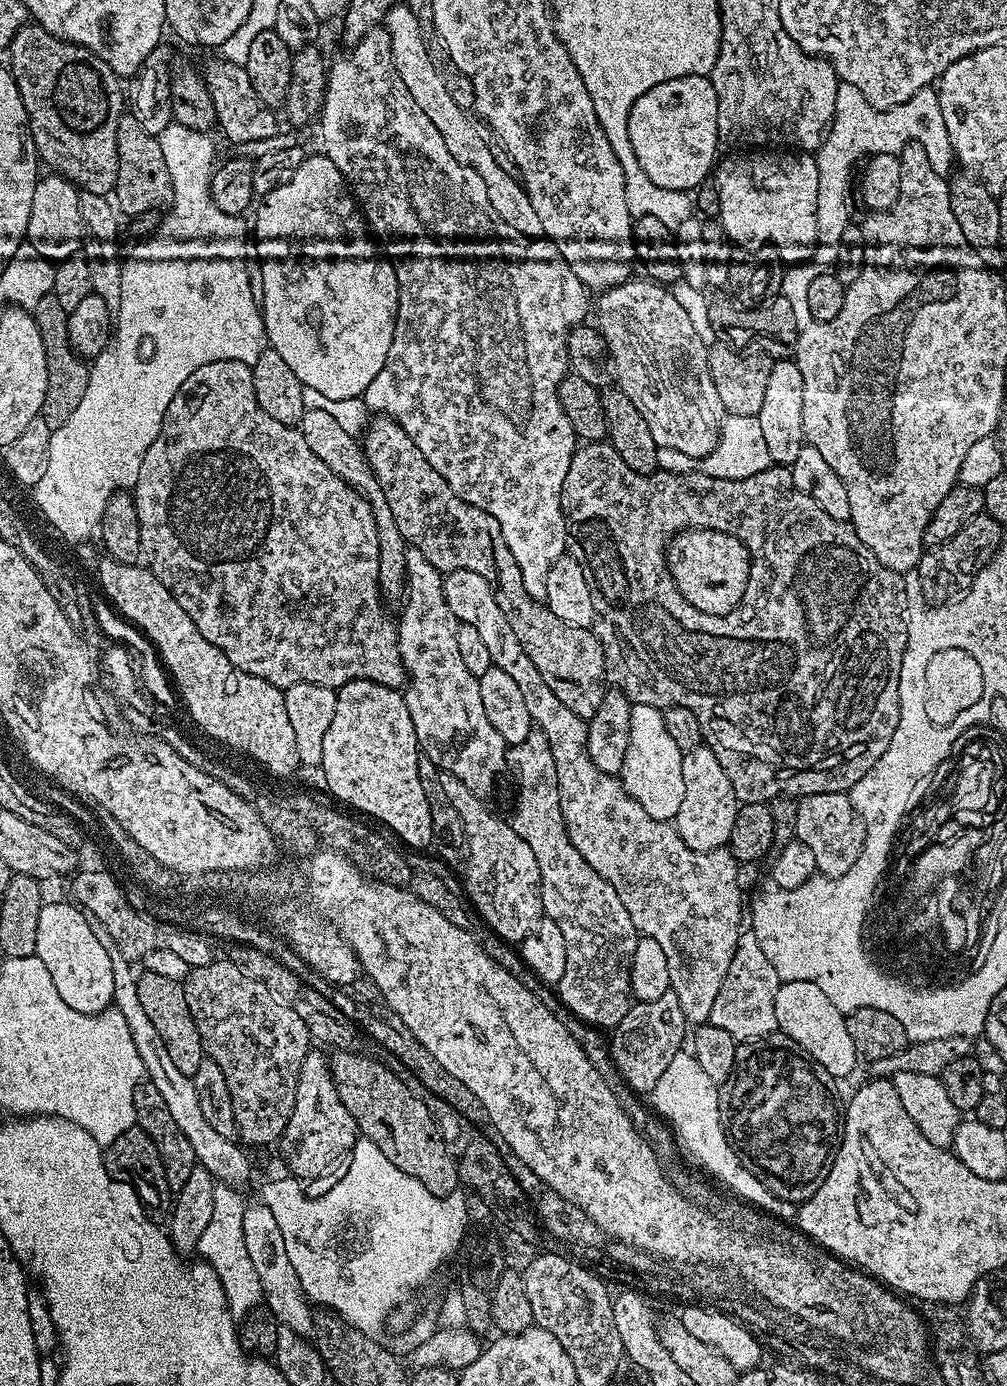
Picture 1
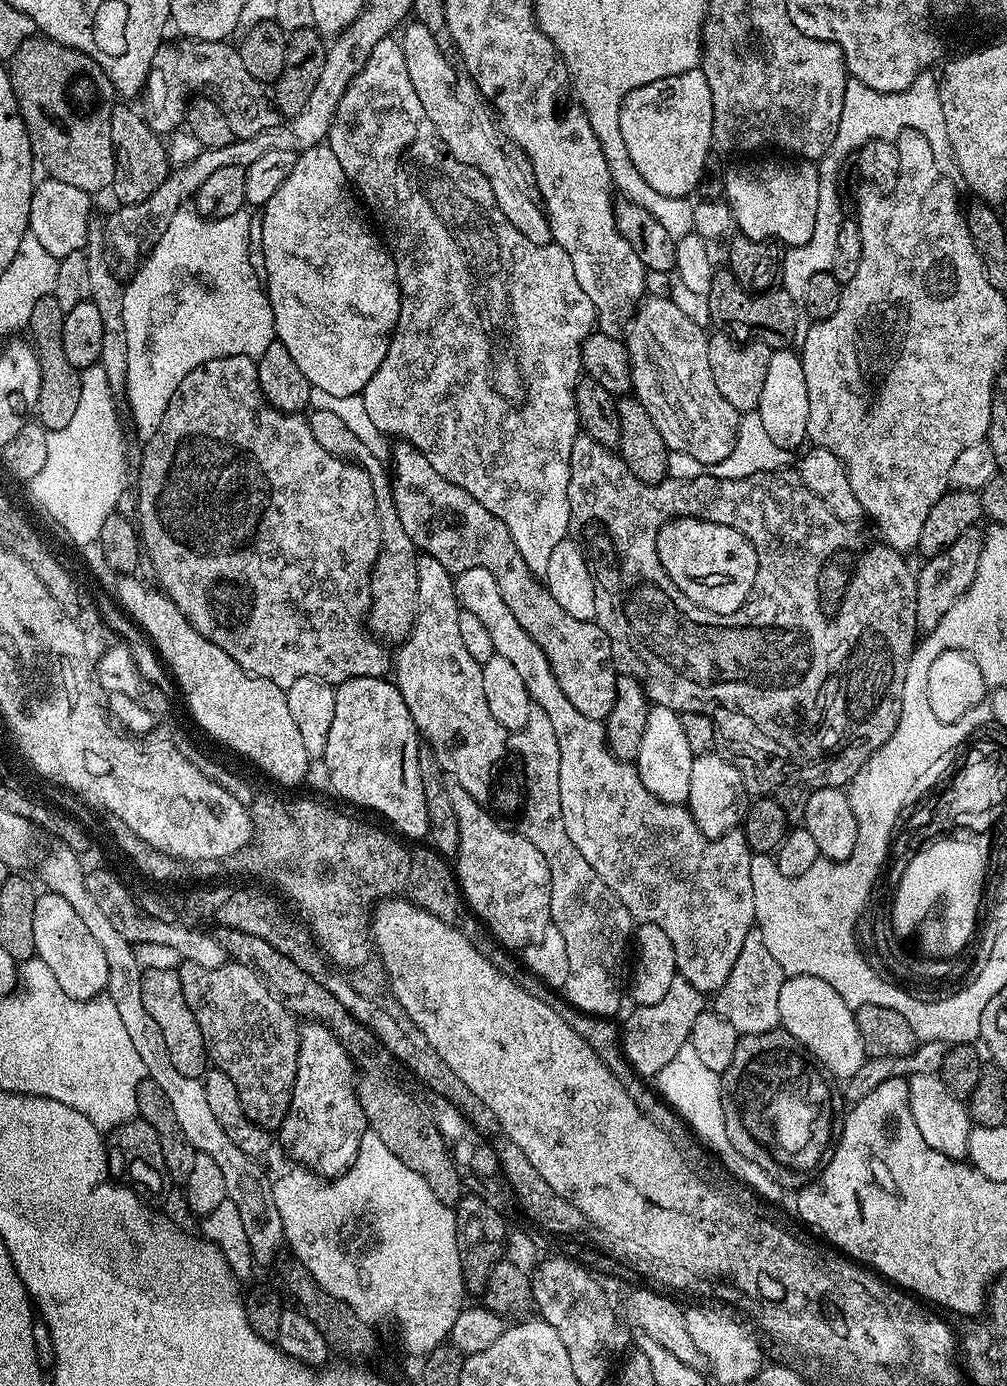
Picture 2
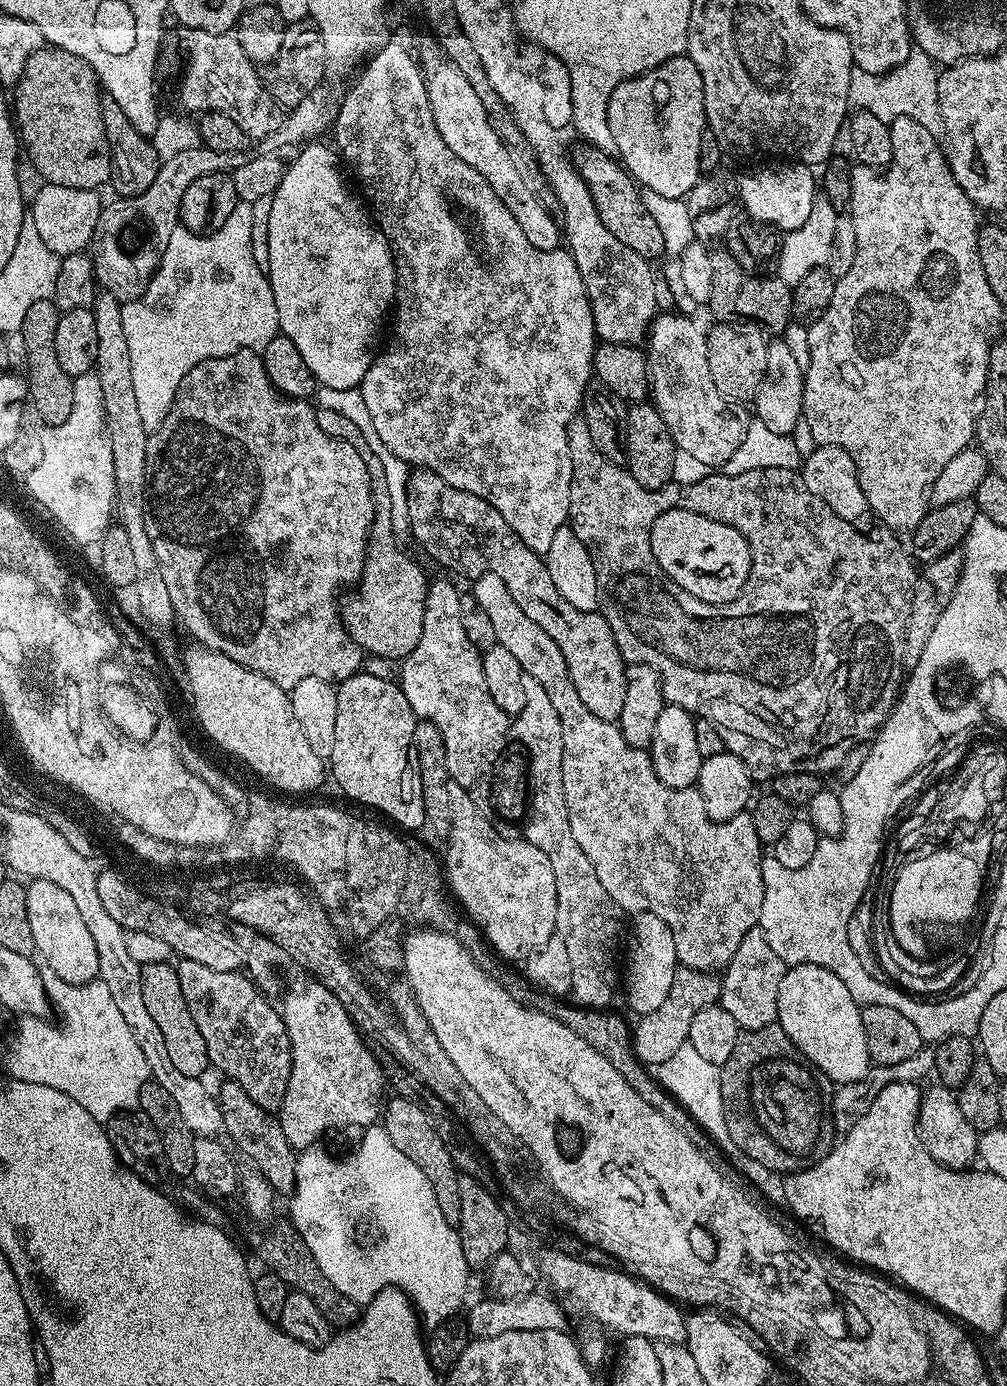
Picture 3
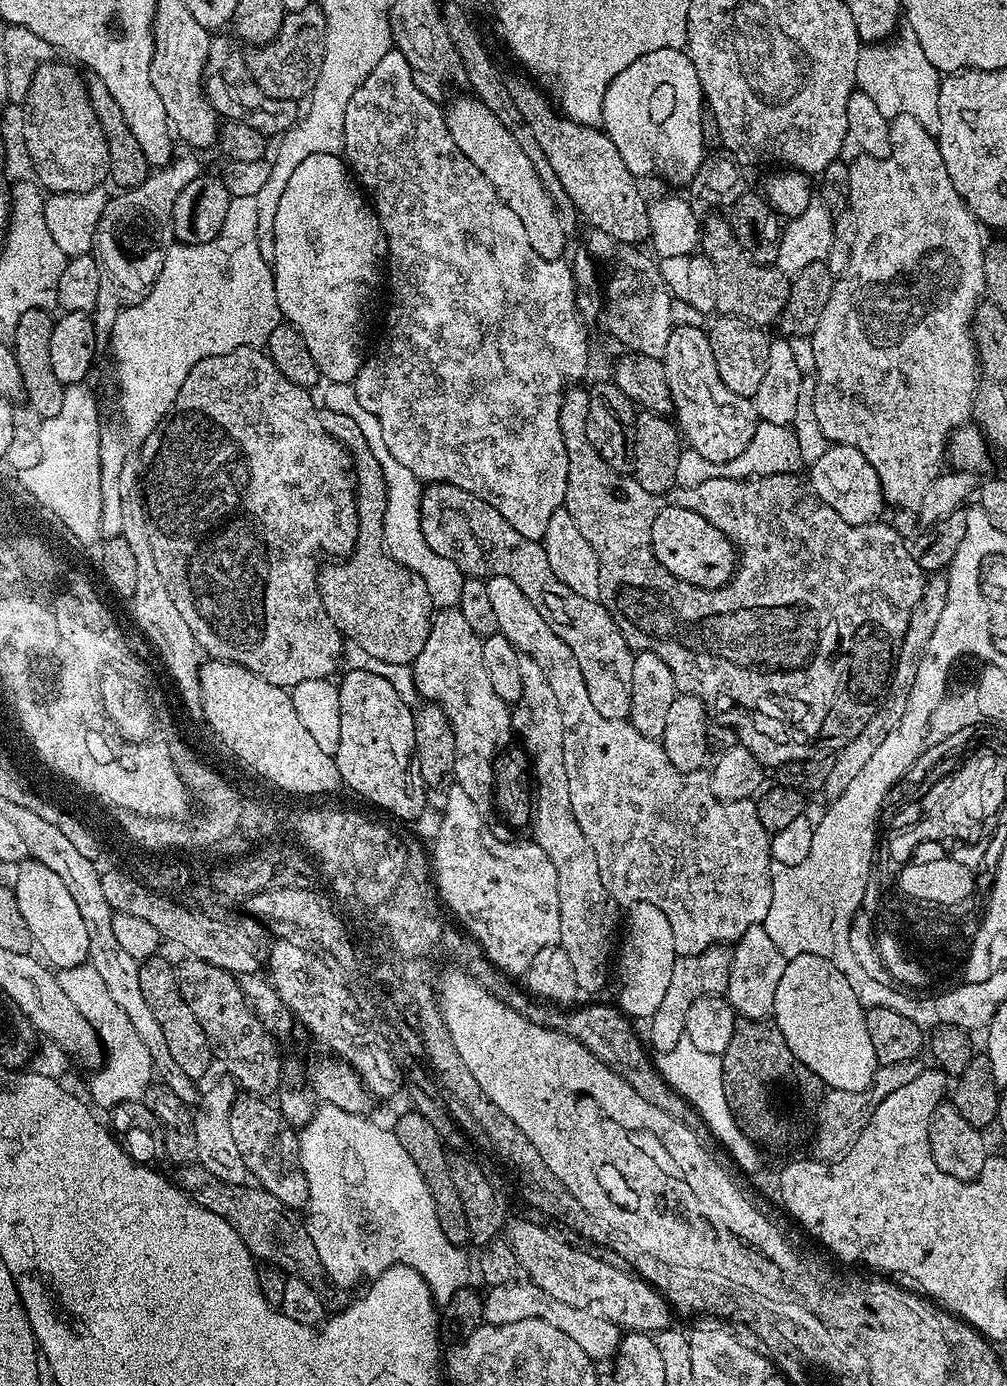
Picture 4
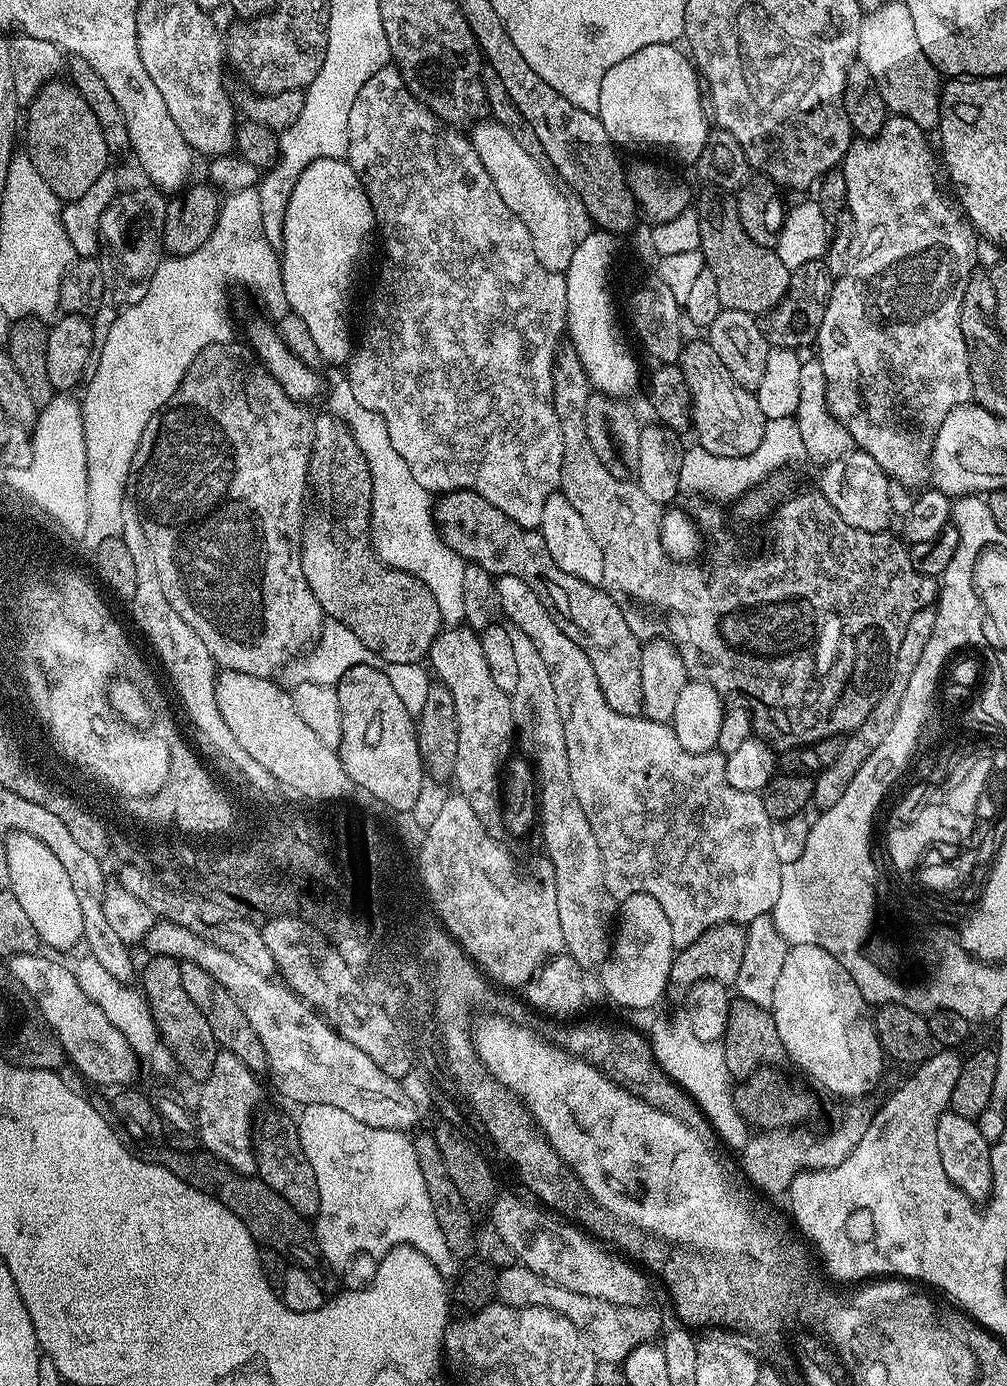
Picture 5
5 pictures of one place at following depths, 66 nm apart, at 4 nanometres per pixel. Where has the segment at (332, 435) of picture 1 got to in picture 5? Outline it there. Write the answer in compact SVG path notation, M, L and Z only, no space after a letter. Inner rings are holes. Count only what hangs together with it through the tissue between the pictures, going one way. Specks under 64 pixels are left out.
M331 414L315 417L312 420L312 457L308 467L311 487L314 496L320 499L320 513L316 520L309 519L304 525L304 536L300 540L300 557L302 558L302 574L306 574L306 582L318 598L320 609L329 621L345 624L374 654L378 654L391 664L420 664L434 646L438 634L442 630L440 612L442 606L430 594L430 590L421 580L408 572L391 568L376 557L372 548L372 478L370 466L366 466L366 458L362 458L362 450L358 450L358 442L344 424Z

